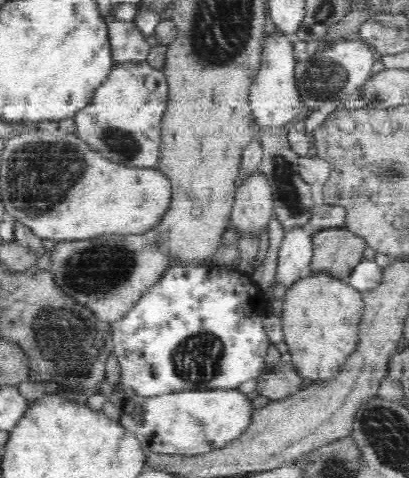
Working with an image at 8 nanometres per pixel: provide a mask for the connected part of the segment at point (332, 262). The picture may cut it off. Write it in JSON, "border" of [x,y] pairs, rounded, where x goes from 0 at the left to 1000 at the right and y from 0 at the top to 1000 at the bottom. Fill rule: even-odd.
{"border":[[[844,475],[800,477],[763,492],[765,529],[763,544],[751,559],[753,573],[765,573],[780,565],[800,565],[804,575],[834,584],[848,584],[851,575],[890,538],[888,525],[900,515],[892,500]]]}

